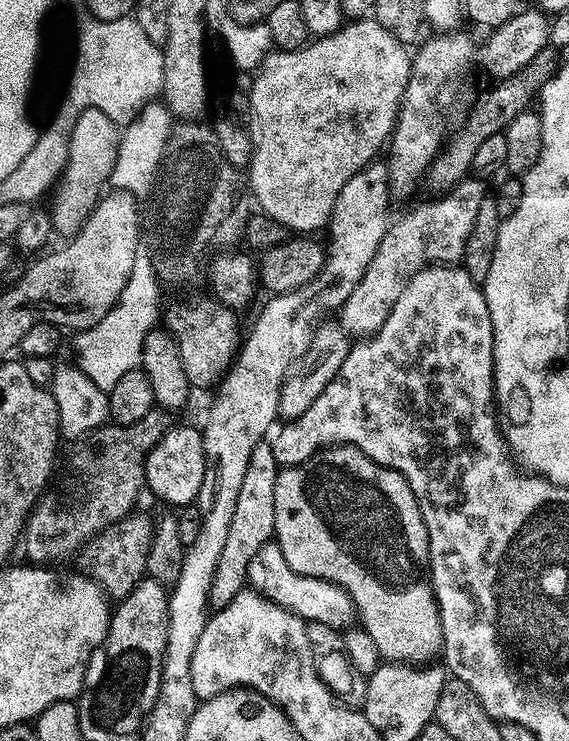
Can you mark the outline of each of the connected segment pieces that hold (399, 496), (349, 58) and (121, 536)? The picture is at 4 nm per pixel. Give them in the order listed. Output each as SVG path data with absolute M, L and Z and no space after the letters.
M329 446L311 456L306 462L281 467L276 485L274 486L274 543L282 550L282 558L290 562L290 570L298 574L306 574L310 578L322 578L326 582L334 582L346 590L352 600L355 615L358 617L359 627L374 640L374 645L385 661L404 664L407 666L424 666L441 655L444 647L442 622L440 611L436 605L436 595L432 589L430 579L430 565L428 563L428 531L426 522L420 513L420 503L414 498L406 478L392 468L384 468L374 462L365 452L360 452L351 446Z
M356 18L356 19L353 19L353 20L352 20L352 21L351 21L351 22L348 22L348 23L345 23L345 24L344 24L344 25L343 25L343 26L342 26L342 27L341 27L341 28L339 28L339 29L338 29L338 31L336 31L336 32L335 32L335 34L333 34L333 35L332 35L332 36L321 36L321 37L319 37L319 38L316 38L316 39L313 39L313 40L312 40L312 41L311 41L311 42L309 42L309 43L307 43L307 44L305 44L305 45L304 45L304 47L302 47L302 48L299 48L299 49L298 49L298 50L294 50L294 51L293 51L293 52L281 52L281 51L279 51L279 50L272 50L272 51L270 51L270 52L269 52L269 53L268 53L268 55L267 55L267 56L266 56L266 57L265 57L265 59L264 59L264 60L263 60L263 61L261 61L261 63L260 63L260 64L259 64L259 67L258 67L258 71L257 71L257 72L256 72L256 73L255 73L255 75L253 75L253 76L252 76L252 77L254 77L254 78L253 78L253 80L252 80L252 92L251 92L251 91L250 91L250 116L251 116L251 119L253 119L253 118L254 118L254 119L256 119L256 128L255 128L255 127L254 127L254 147L253 147L253 149L252 149L252 159L251 159L251 161L250 161L250 167L249 167L249 168L248 168L248 169L247 169L247 172L246 172L246 180L247 180L247 183L248 183L248 184L249 184L249 185L250 185L250 192L251 192L251 195L252 195L252 196L253 196L253 197L254 197L254 200L255 200L255 196L254 196L254 195L256 195L256 200L257 200L257 202L258 202L258 203L260 203L260 204L257 204L257 205L258 205L258 208L259 208L259 211L262 211L262 212L265 212L265 213L266 213L266 215L268 215L268 216L269 216L269 217L270 217L270 218L274 218L274 219L275 219L275 220L277 220L277 221L278 221L278 222L282 222L282 223L283 223L283 224L284 224L284 225L286 225L286 226L287 226L287 227L288 227L288 228L289 228L289 229L290 229L290 230L291 230L291 231L292 231L292 232L293 232L293 233L296 233L296 234L312 234L312 233L315 233L315 232L312 232L312 231L314 231L314 230L315 230L315 228L320 228L320 229L323 229L323 228L324 228L324 227L325 227L325 225L327 225L327 222L328 222L328 218L329 218L329 216L331 216L331 215L332 215L332 211L333 211L333 210L334 210L334 202L335 202L335 201L336 201L336 199L337 199L337 198L338 198L338 190L342 190L342 186L346 186L346 182L350 182L350 178L354 178L354 174L358 174L358 173L359 173L359 172L360 172L360 171L361 171L361 170L363 170L363 168L365 168L365 166L366 166L366 165L367 165L367 164L370 164L370 163L373 163L373 161L375 161L375 160L376 160L376 159L377 159L377 156L376 156L376 151L378 151L378 150L379 150L379 148L380 148L380 147L382 147L382 146L383 146L383 144L384 144L384 147L385 147L385 144L386 144L386 141L387 141L387 140L388 140L388 139L389 139L389 137L391 137L391 134L392 134L392 130L393 130L393 128L395 128L395 127L396 127L396 116L397 116L397 115L398 115L398 113L399 113L399 112L400 112L400 103L401 103L401 102L403 102L403 101L404 101L404 91L405 91L405 90L406 90L406 86L407 86L407 85L408 85L408 79L409 79L409 78L410 78L410 70L411 70L411 69L412 69L412 56L411 56L411 55L410 55L410 52L409 52L409 49L408 49L408 48L407 48L407 47L406 47L406 45L404 45L404 44L403 44L403 43L402 43L402 42L398 42L398 38L394 38L394 34L390 34L390 30L386 30L386 29L385 29L385 28L383 28L383 26L382 26L382 25L381 25L381 24L379 24L379 23L378 23L378 22L377 22L377 21L376 21L376 19L375 19L375 18Z
M129 514L120 519L116 524L111 524L109 528L104 529L99 536L91 539L82 548L78 558L84 563L83 571L87 573L91 579L103 589L105 597L111 598L113 601L119 602L125 596L136 589L137 584L145 579L148 571L148 555L150 554L150 546L152 545L152 534L154 531L154 520L148 516L136 516L137 514Z

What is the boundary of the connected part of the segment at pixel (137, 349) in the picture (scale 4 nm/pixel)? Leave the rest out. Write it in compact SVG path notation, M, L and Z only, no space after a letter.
M147 254L137 255L130 270L130 278L106 318L75 333L75 363L102 391L108 393L117 384L118 378L122 378L122 374L130 374L130 370L141 367L144 339L162 320L160 292L162 293L162 285L156 279L150 258Z

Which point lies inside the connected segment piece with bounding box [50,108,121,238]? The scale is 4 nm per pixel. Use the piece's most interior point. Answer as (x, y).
(93, 148)

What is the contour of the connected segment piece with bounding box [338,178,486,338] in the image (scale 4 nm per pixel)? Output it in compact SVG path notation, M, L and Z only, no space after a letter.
M480 178L458 182L448 192L432 198L436 200L428 200L389 223L378 254L370 258L370 266L362 274L362 282L354 286L354 294L338 309L338 320L345 332L356 338L371 336L386 322L394 302L398 302L398 294L402 294L416 272L434 264L456 264L463 257L466 238L470 238L474 218L486 195L484 184Z

